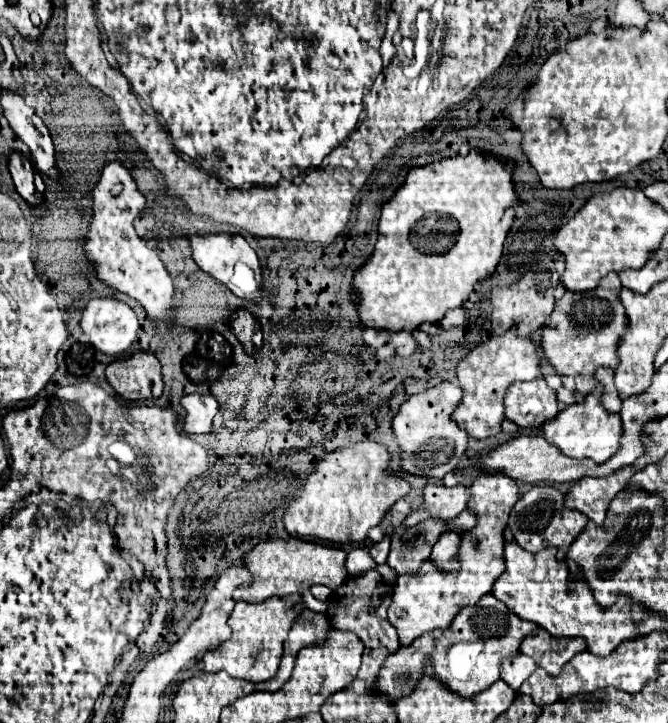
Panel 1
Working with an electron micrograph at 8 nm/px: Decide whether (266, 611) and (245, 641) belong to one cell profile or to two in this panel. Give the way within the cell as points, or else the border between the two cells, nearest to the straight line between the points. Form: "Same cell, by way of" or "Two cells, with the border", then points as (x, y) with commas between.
Same cell, by way of (254, 636)

